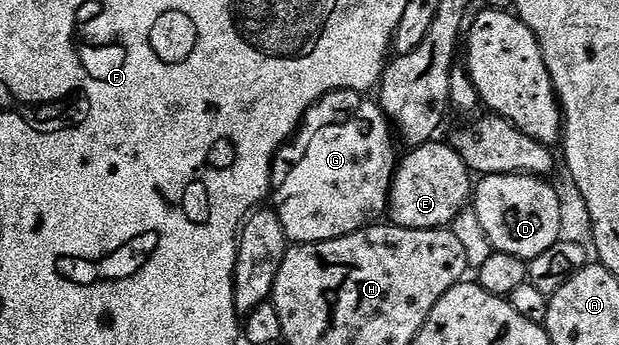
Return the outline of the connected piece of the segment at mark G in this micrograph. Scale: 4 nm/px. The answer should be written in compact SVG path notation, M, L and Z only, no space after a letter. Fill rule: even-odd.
M370 102L359 108L358 118L351 122L334 122L331 126L320 127L311 136L306 155L287 172L282 187L276 190L276 209L287 239L294 244L327 242L375 225L381 219L378 217L387 213L390 204L390 186L396 171L393 137L391 123L382 113L381 105L374 103L373 106Z

